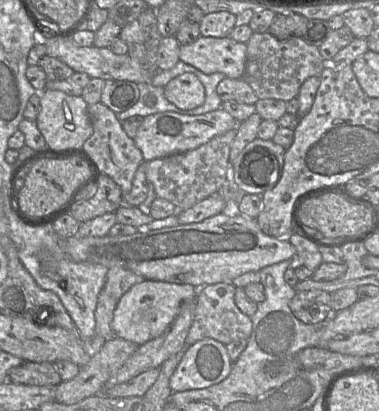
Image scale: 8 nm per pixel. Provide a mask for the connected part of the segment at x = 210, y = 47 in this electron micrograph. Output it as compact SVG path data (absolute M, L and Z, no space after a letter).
M200 36L196 41L180 45L179 60L204 74L221 73L226 78L243 78L247 46L229 37Z

